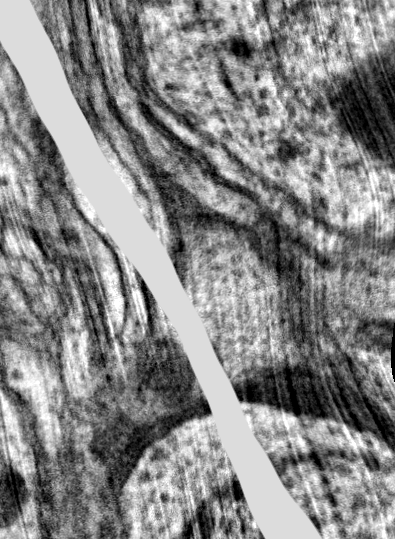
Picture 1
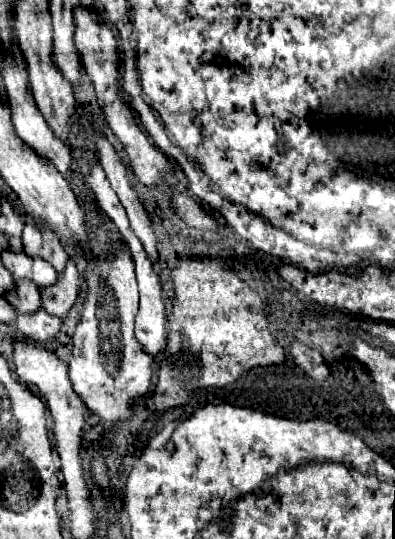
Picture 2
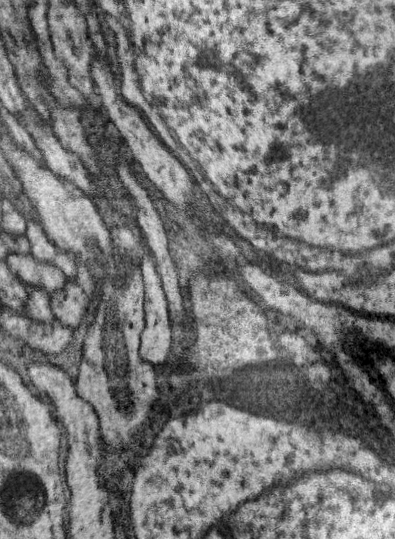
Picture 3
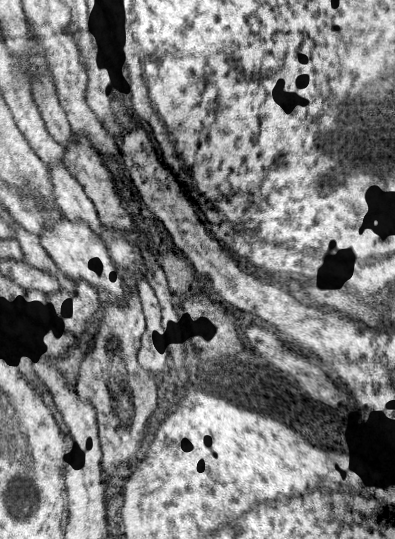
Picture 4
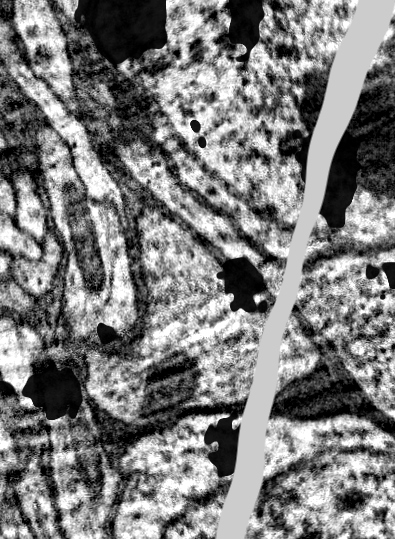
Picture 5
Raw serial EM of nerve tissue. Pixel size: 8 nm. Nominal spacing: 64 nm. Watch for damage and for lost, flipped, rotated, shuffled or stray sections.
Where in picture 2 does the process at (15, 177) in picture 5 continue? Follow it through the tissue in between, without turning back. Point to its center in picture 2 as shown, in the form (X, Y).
(45, 245)

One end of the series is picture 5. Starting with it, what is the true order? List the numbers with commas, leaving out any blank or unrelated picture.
5, 1, 2, 3, 4

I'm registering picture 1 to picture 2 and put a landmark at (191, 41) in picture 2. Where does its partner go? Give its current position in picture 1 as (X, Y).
(203, 34)

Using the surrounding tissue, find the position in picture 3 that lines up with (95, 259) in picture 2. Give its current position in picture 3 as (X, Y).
(101, 250)

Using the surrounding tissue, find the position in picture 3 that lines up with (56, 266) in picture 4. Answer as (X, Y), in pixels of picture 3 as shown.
(66, 269)

